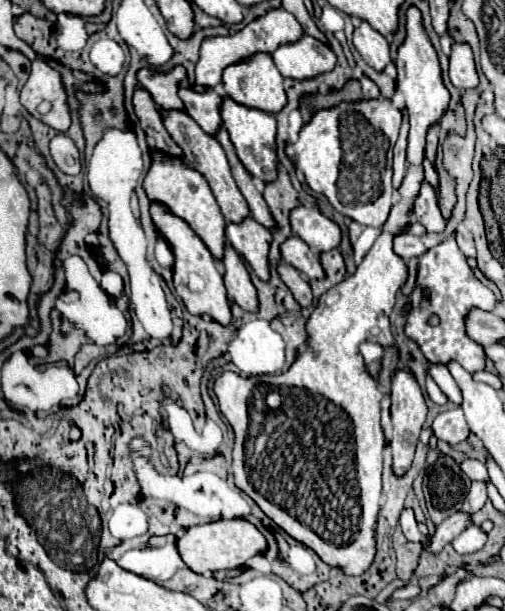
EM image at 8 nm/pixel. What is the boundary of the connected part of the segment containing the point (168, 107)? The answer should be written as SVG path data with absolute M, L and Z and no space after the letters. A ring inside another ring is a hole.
M179 65L169 73L159 73L159 71L149 71L149 69L141 69L139 75L139 85L151 93L153 101L165 109L165 111L185 111L183 101L179 99L177 91L179 85L187 79L185 69Z

